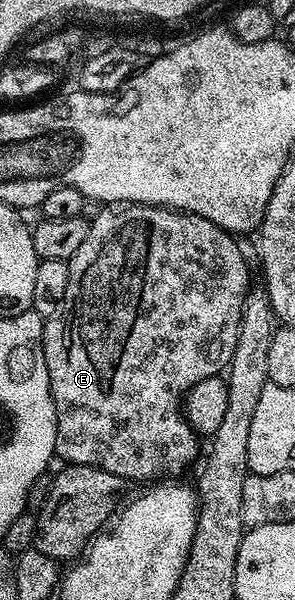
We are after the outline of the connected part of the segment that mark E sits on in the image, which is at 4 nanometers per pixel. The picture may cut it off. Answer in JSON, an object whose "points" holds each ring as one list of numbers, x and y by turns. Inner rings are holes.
{"points":[[126,204,124,207,105,207,97,218,89,221,87,239,79,251,68,261,71,279,67,283,67,299,54,317,44,322,41,331,41,346,47,363,49,390,57,412,57,438,55,453,61,461,71,464,85,464,87,467,101,468,122,479,130,477,141,481,144,477,157,479,160,473,181,473,197,457,198,434,186,421,183,412,185,394,191,387,208,377,224,374,235,355,235,343,241,330,241,316,245,306,245,296,249,294,251,265,244,261,242,252,236,247,237,237,193,213,183,213,166,209,159,205]]}

